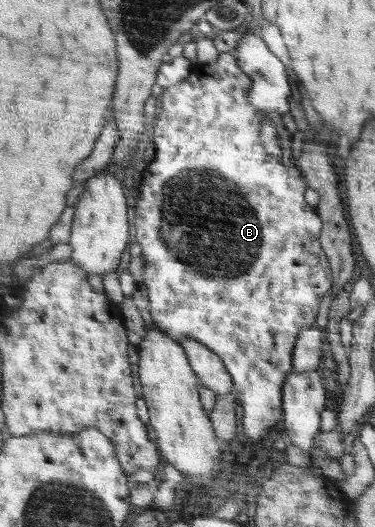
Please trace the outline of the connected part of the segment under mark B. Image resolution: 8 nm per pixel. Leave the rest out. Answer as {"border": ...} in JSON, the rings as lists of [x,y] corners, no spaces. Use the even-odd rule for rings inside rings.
{"border":[[[221,53],[215,62],[197,62],[190,67],[188,77],[183,81],[163,89],[158,98],[158,116],[151,127],[154,136],[156,156],[141,176],[140,197],[135,206],[135,241],[142,247],[142,255],[146,259],[143,266],[143,282],[147,286],[147,297],[152,323],[173,339],[191,338],[199,340],[210,348],[226,363],[227,371],[234,377],[235,388],[239,393],[241,405],[245,410],[242,431],[249,444],[257,442],[267,435],[269,427],[279,423],[283,418],[282,389],[292,369],[292,352],[300,331],[309,329],[317,317],[319,303],[331,289],[331,268],[325,252],[319,247],[319,231],[321,218],[317,217],[313,206],[303,201],[303,177],[300,169],[293,165],[294,151],[291,151],[291,133],[283,127],[282,115],[277,112],[261,113],[249,100],[252,79],[239,67],[234,53]],[[269,118],[275,124],[282,157],[277,159],[269,155],[259,139],[259,125]]]}

